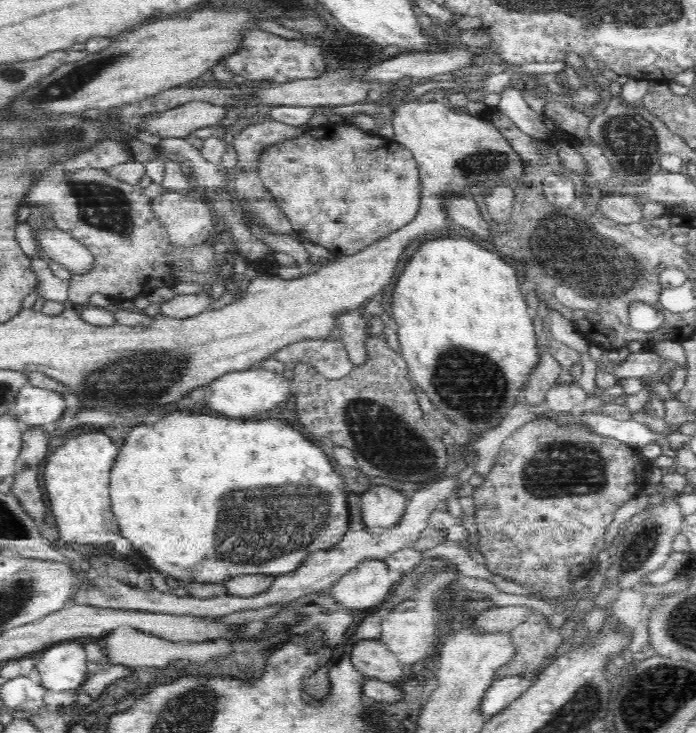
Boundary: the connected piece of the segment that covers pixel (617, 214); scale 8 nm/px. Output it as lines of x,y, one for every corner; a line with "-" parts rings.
604,194
596,206
599,212
602,212
606,218
620,222
620,224
633,224
634,222
641,222
644,219
642,213
642,199
630,197
630,195

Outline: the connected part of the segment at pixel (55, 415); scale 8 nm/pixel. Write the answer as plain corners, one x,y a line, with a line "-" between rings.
28,382
19,390
12,413
23,427
41,427
58,421
66,409
66,403
58,392
34,387

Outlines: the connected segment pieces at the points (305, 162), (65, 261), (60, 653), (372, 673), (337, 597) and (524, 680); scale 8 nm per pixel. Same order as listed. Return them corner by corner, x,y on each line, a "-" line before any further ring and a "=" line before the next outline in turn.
323,124
316,128
310,128
309,131
306,131
302,136
298,136
298,138
267,146
259,156
257,169
266,190
276,199
280,209
285,211
287,218
294,224
296,232
300,233
304,239
328,248
337,257
358,254
364,248
368,248
370,244
384,238
385,234
400,230
400,227
412,222
412,219
416,218
416,214
420,210
421,185
419,184
419,170
417,162
412,156
412,151
408,150
408,147
397,143
394,138
389,139
386,137
386,140
384,140
382,135
370,136
370,134
366,134
366,132
362,132
362,130
354,128
354,126
=
46,229
36,236
39,247
52,260
66,267
73,276
87,274
94,266
94,257
88,247
72,238
71,234
=
73,640
54,643
36,655
35,669
44,689
56,693
79,690
87,676
84,644
=
380,640
356,642
351,652
351,661
355,669
367,678
386,683
394,683
404,678
401,662
=
364,559
346,571
328,592
340,606
362,611
382,602
392,591
392,586
394,581
384,560
=
504,676
496,677
491,685
488,686
488,692
480,701
480,712
486,716
493,717
500,713
506,706
510,706
516,698
524,694
531,685
528,676

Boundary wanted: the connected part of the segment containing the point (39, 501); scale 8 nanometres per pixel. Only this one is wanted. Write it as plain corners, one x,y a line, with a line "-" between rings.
20,466
13,475
14,482
11,493
16,497
21,508
33,520
44,520
46,516
46,502
38,484
38,471
34,468

